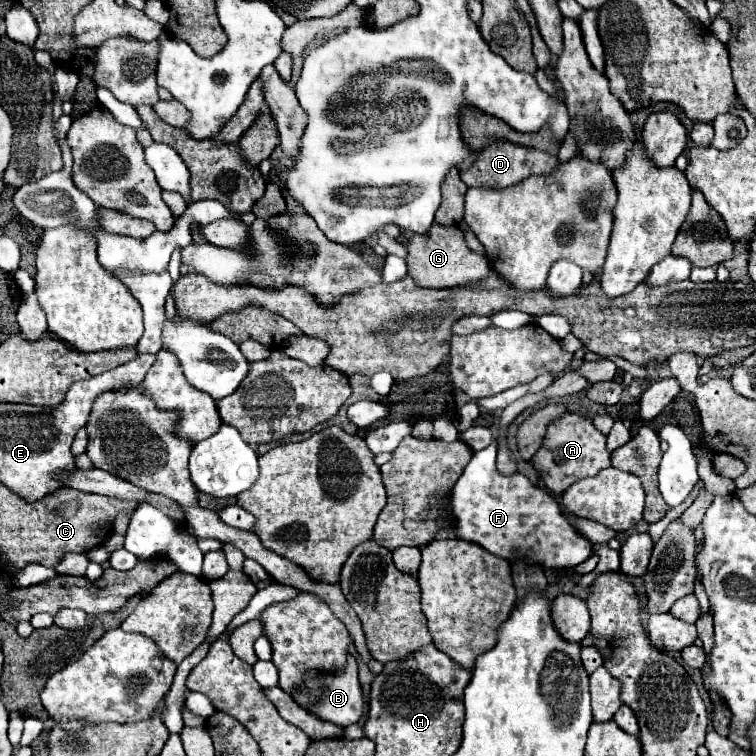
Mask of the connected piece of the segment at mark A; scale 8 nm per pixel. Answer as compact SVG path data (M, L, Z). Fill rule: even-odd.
M566 412L556 418L552 426L548 426L548 434L544 436L540 450L534 454L532 464L552 494L564 494L564 490L568 490L574 482L588 476L596 476L600 470L610 466L606 436L594 428L590 418L578 412Z

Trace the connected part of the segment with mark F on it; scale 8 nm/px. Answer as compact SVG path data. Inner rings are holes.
M494 444L473 454L450 492L450 504L456 516L456 538L476 542L508 562L516 554L528 554L544 570L564 570L586 562L594 554L594 546L564 518L560 504L548 492L534 486L520 472L512 476L498 474Z

